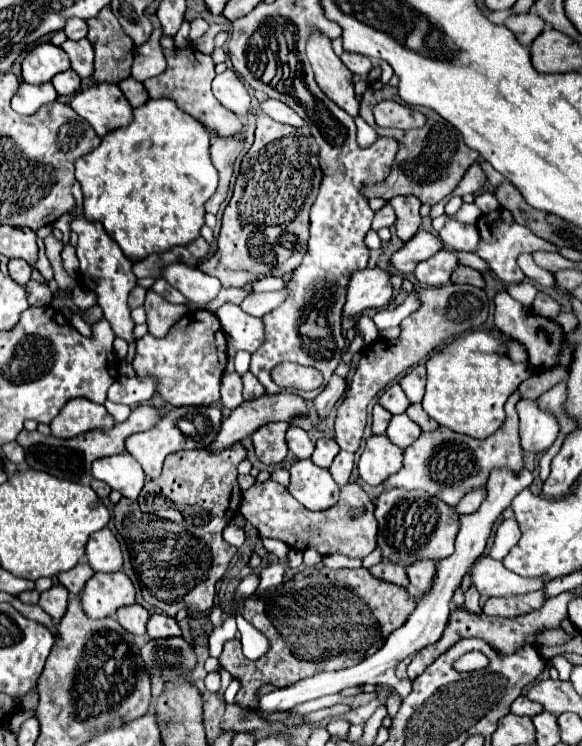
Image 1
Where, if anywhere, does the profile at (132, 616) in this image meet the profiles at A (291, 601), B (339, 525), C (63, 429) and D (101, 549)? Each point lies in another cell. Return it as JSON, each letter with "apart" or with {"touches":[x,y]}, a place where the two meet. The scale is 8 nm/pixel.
{"A":"apart","B":"apart","C":"apart","D":"apart"}

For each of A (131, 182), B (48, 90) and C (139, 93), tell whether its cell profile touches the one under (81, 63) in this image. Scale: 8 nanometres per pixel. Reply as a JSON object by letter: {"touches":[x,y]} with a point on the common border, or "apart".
{"A":"apart","B":"apart","C":"apart"}

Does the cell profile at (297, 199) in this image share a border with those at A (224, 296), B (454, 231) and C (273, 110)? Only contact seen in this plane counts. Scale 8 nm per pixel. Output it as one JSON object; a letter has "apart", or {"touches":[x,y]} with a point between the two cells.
{"A":{"touches":[236,287]},"B":"apart","C":{"touches":[281,122]}}

